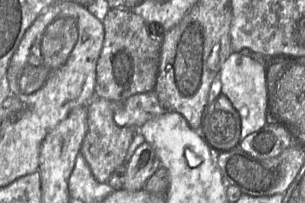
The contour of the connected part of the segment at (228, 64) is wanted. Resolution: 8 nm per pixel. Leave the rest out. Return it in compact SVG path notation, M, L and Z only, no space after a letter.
M232 52L221 66L218 75L222 82L221 93L230 99L240 114L240 140L263 128L267 124L266 110L268 108L266 67L240 52Z

